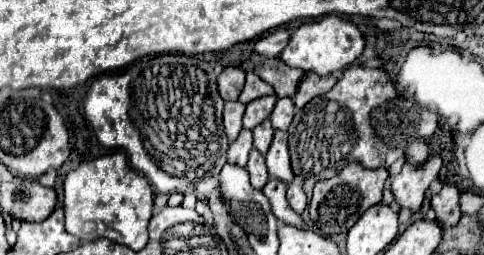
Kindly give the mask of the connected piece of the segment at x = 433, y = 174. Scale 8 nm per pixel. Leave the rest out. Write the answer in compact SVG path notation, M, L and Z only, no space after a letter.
M430 156L420 166L412 166L406 162L398 174L390 176L394 202L400 208L406 208L410 212L418 212L424 202L424 192L438 178L440 168L442 168L440 156Z

